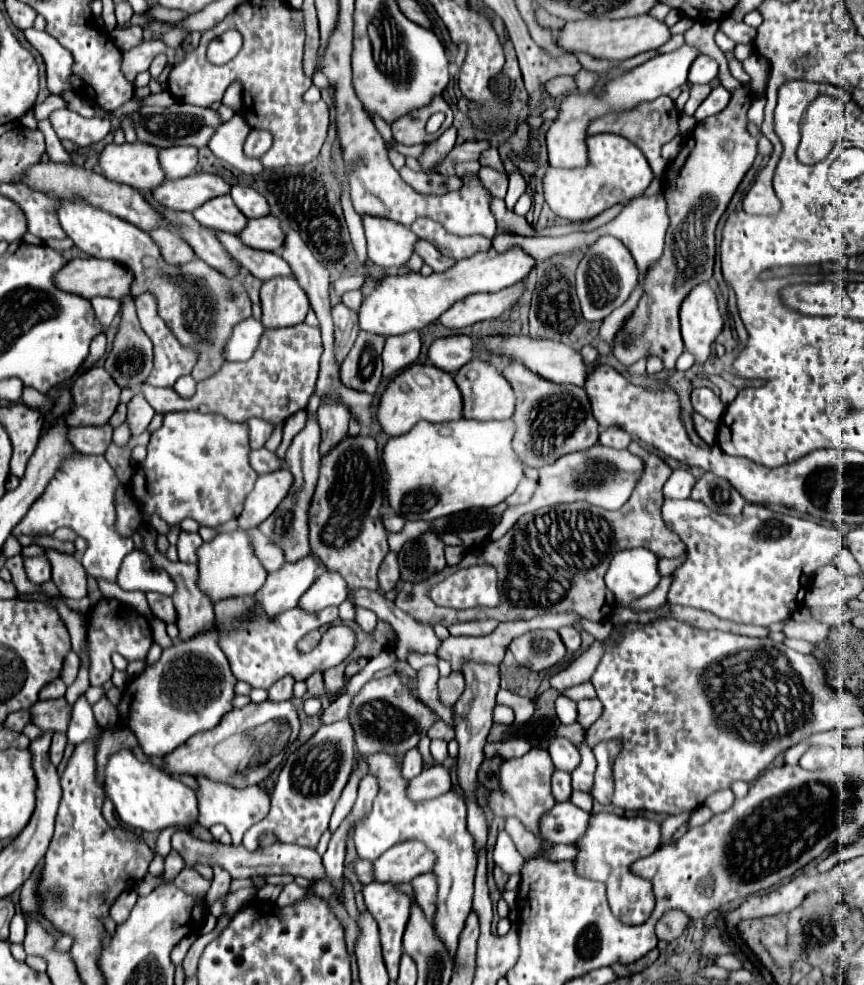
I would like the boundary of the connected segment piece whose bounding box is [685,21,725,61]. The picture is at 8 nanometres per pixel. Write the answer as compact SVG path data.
M701 21L701 23L693 23L691 29L685 31L685 43L689 43L689 47L697 47L699 53L709 55L711 59L725 59L723 51L715 45L713 35L717 31L719 23L717 21Z

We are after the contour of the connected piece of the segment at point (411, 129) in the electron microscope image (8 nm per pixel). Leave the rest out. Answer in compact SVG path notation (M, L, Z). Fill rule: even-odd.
M435 97L435 101L429 107L417 109L411 115L401 117L399 121L395 121L391 125L391 129L393 129L393 137L395 137L397 143L415 145L415 143L421 143L421 141L435 141L451 123L453 123L453 113L449 109L449 105L443 101L443 97ZM437 111L443 111L445 113L445 121L443 121L443 125L441 125L441 129L437 133L429 135L425 131L425 125L427 125L427 119L433 113L437 113Z

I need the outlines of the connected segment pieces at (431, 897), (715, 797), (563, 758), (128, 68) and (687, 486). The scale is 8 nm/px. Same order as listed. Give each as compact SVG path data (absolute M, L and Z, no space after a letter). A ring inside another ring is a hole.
M423 873L421 877L415 877L411 881L413 887L413 899L425 913L425 917L431 921L435 913L435 903L437 903L437 883L431 873Z
M725 789L725 791L717 791L717 793L713 793L711 797L707 797L705 805L707 805L713 813L721 813L721 811L725 811L727 807L731 807L733 801L735 801L733 791L731 791L731 789Z
M555 739L549 751L555 753L555 767L559 771L571 773L581 763L579 749L571 741L567 741L567 739Z
M149 39L149 41L143 41L141 45L133 47L131 51L123 53L123 73L125 73L125 77L129 77L129 81L133 81L137 73L149 69L151 61L153 61L159 53L167 55L167 61L169 61L171 65L177 65L179 61L185 59L183 49L169 47L169 45L165 45L161 39Z
M681 467L681 469L675 469L673 475L667 479L665 487L663 487L663 493L667 497L689 497L691 495L691 489L695 485L695 477L689 473L689 469Z

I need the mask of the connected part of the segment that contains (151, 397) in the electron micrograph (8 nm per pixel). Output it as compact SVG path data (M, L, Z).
M299 323L293 327L265 329L259 349L249 361L225 363L221 371L217 371L213 377L197 383L197 393L189 399L181 399L173 389L157 389L147 383L143 383L139 391L157 413L169 413L169 411L219 413L231 421L247 421L251 417L261 417L279 425L297 411L307 407L307 401L315 391L321 353L323 345L317 327Z

